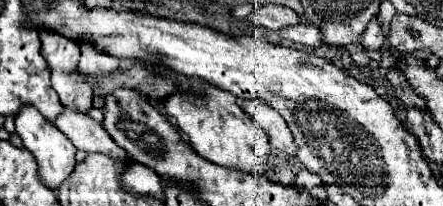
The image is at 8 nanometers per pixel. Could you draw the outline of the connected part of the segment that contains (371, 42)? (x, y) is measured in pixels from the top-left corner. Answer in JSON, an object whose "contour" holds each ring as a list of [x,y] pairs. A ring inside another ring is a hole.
{"contour":[[[371,19],[363,37],[361,37],[361,45],[367,49],[367,51],[379,51],[381,45],[383,45],[383,31],[377,23],[377,19]]]}

